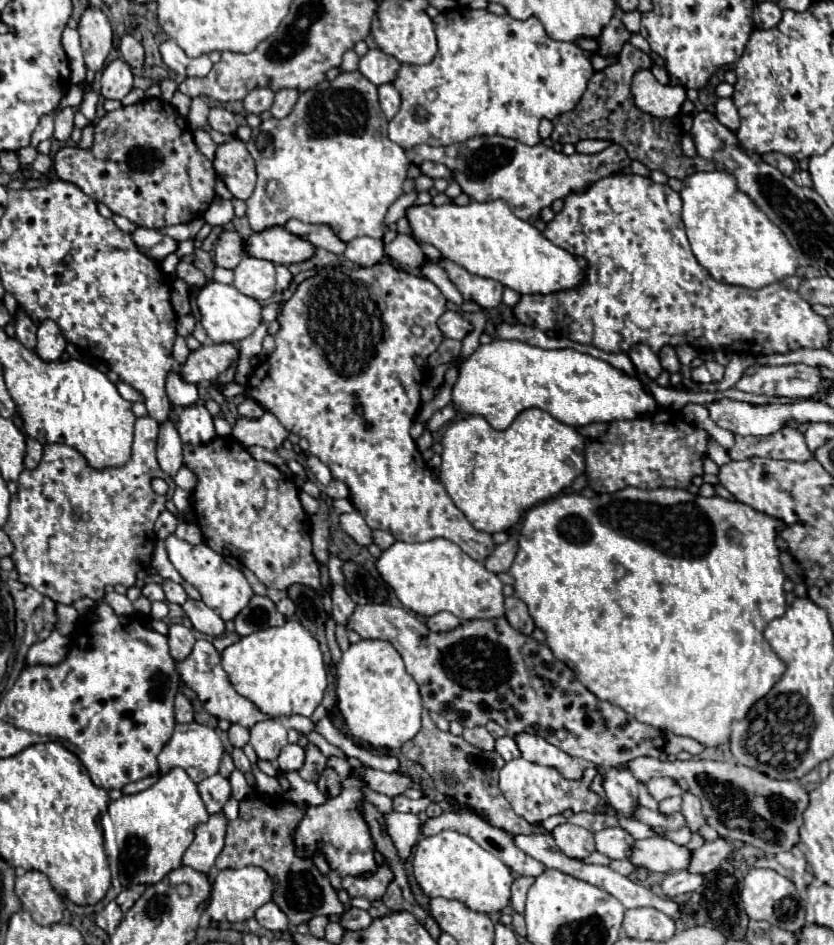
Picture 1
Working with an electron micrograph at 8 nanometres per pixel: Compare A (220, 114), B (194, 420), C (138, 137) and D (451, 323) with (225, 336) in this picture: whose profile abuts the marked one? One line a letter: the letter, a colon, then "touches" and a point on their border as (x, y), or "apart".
A: apart
B: apart
C: apart
D: apart

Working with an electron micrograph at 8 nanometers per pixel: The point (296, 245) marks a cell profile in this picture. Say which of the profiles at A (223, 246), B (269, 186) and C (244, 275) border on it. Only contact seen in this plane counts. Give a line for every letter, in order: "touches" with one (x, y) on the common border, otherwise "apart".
A: touches (243, 245)
B: touches (267, 228)
C: touches (260, 258)

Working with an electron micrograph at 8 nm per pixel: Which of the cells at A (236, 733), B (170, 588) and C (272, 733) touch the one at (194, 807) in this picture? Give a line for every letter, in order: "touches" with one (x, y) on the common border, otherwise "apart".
A: apart
B: apart
C: apart

